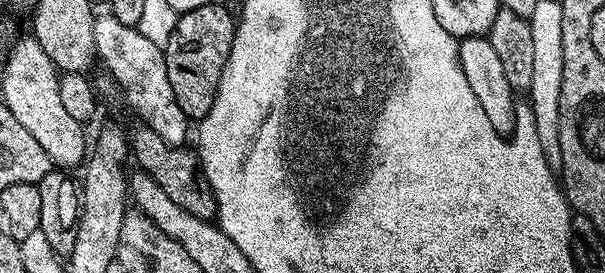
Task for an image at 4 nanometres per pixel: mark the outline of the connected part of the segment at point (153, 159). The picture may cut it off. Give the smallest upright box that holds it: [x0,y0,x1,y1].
[130,127,218,221]

